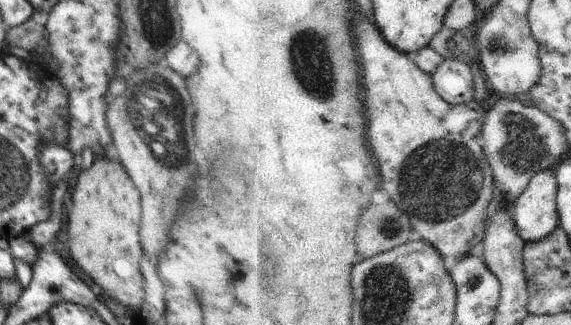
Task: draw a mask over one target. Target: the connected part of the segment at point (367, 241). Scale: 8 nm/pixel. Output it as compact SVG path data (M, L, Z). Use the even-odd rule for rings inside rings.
M396 202L373 205L359 225L360 262L375 258L412 241L412 220Z

